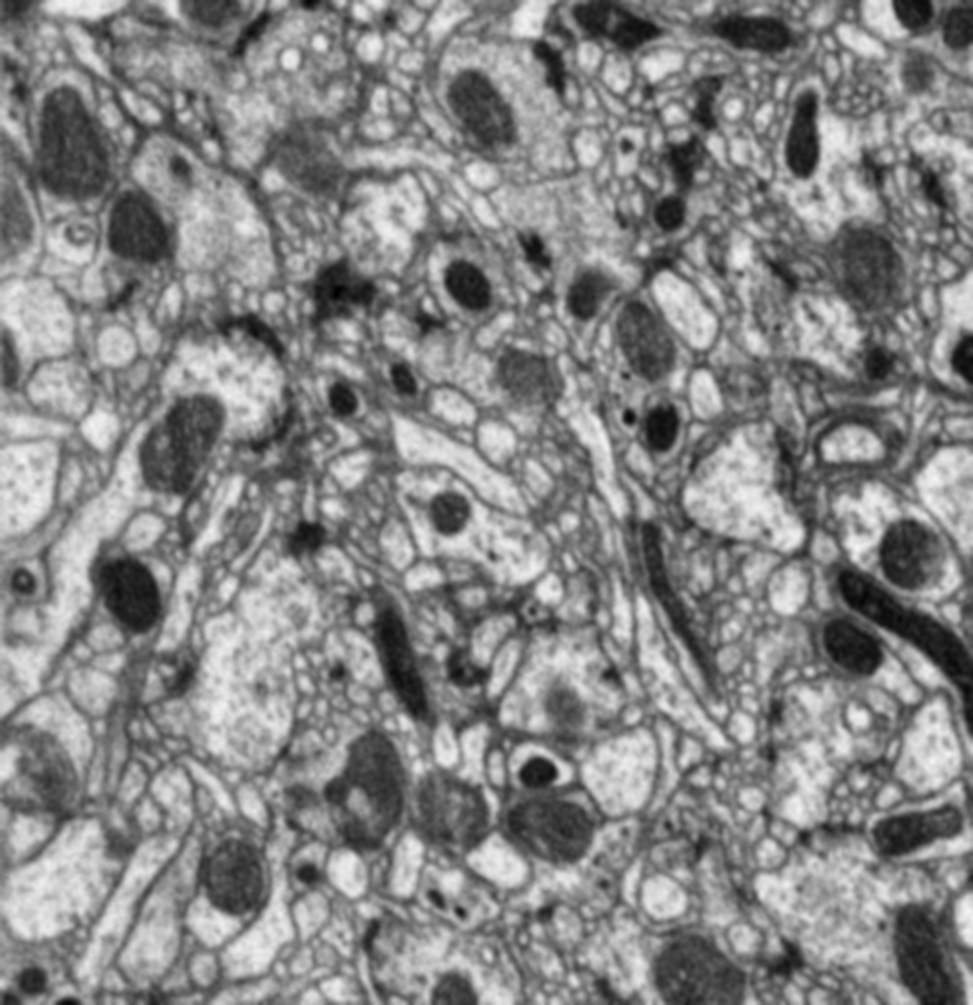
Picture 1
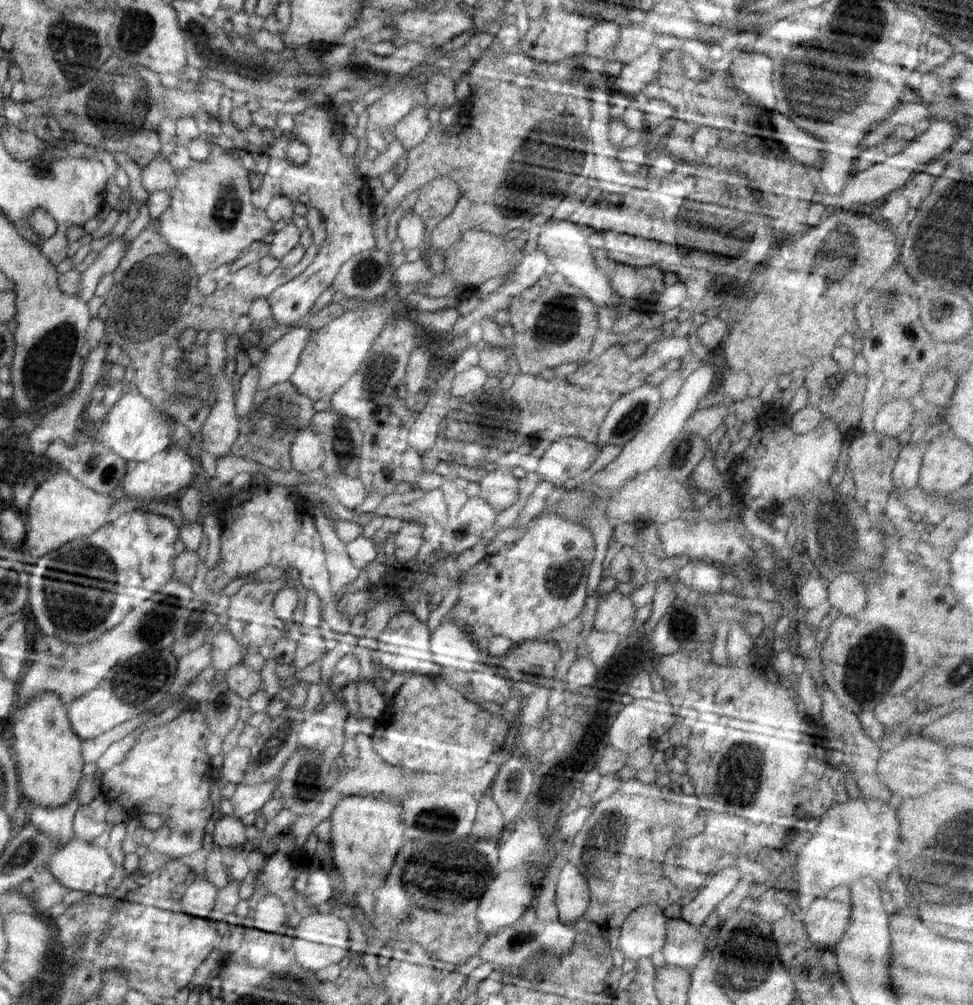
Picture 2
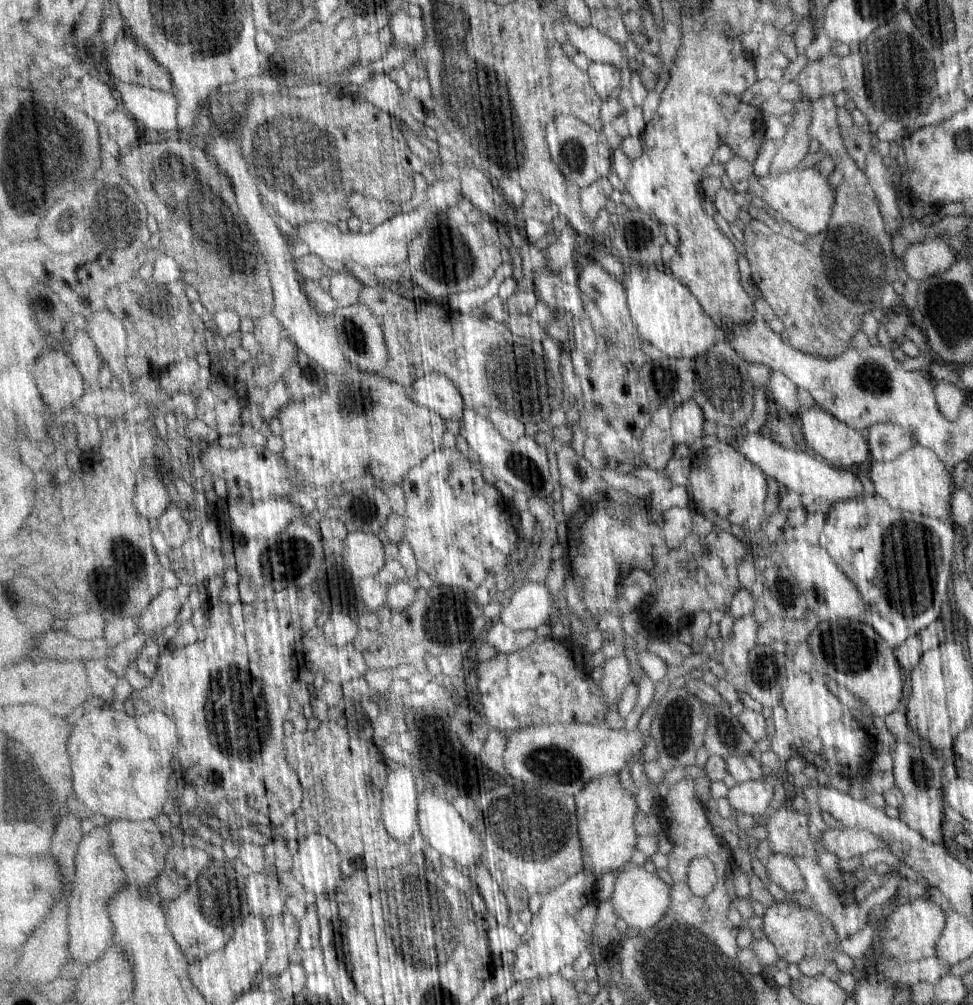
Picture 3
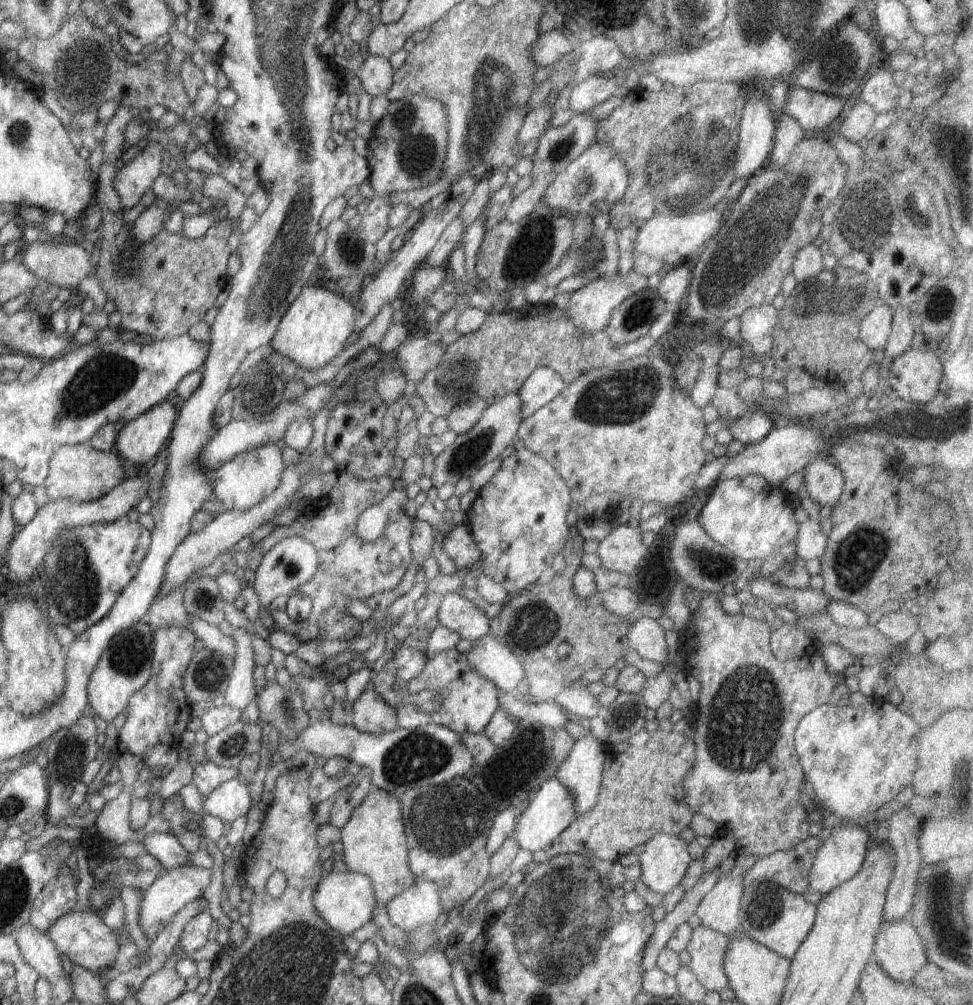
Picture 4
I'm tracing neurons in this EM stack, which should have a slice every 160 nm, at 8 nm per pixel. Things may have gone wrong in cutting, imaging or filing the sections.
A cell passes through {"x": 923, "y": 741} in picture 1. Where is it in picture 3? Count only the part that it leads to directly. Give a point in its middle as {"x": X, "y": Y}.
{"x": 942, "y": 691}

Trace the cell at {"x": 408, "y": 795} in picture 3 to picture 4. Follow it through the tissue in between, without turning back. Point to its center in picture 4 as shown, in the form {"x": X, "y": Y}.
{"x": 579, "y": 772}

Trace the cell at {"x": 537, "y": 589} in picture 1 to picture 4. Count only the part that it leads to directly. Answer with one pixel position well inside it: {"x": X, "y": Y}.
{"x": 454, "y": 612}

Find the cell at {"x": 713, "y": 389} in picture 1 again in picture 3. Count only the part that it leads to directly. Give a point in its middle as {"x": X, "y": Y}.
{"x": 690, "y": 422}

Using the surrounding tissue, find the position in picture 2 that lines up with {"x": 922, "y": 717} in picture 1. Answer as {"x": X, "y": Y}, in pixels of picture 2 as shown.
{"x": 63, "y": 744}

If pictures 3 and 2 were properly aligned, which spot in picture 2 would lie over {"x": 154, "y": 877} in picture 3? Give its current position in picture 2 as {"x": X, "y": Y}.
{"x": 819, "y": 952}

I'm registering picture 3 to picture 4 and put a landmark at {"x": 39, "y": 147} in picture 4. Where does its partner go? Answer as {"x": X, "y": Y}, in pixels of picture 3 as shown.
{"x": 933, "y": 147}

